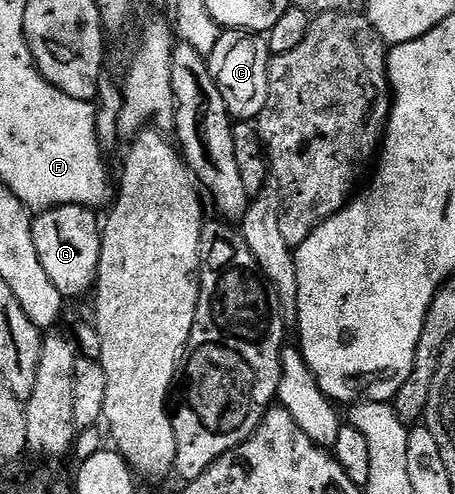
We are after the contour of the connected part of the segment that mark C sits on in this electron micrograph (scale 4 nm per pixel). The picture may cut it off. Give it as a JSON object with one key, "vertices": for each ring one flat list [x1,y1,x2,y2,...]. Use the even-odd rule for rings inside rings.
{"vertices":[[225,29,215,42,215,49,207,58,209,72,234,120,256,121,263,113,267,105,270,58,269,40,261,33]]}

